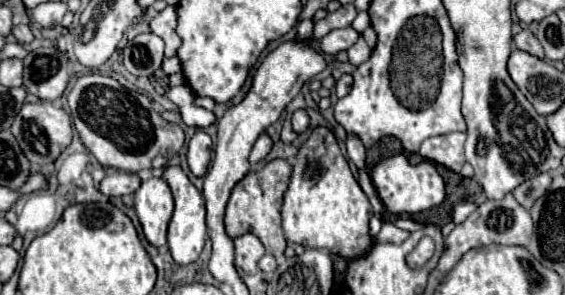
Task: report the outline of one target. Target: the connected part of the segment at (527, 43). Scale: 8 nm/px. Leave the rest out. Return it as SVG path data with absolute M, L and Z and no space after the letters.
M521 30L517 36L513 36L513 42L519 50L525 50L525 52L537 56L537 58L545 58L543 46L539 46L539 40L529 30Z

